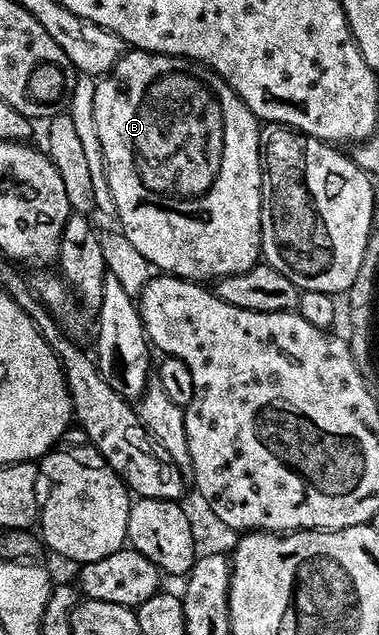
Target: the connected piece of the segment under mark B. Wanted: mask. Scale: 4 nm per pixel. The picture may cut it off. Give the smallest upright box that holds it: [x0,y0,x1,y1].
[92,51,262,282]

